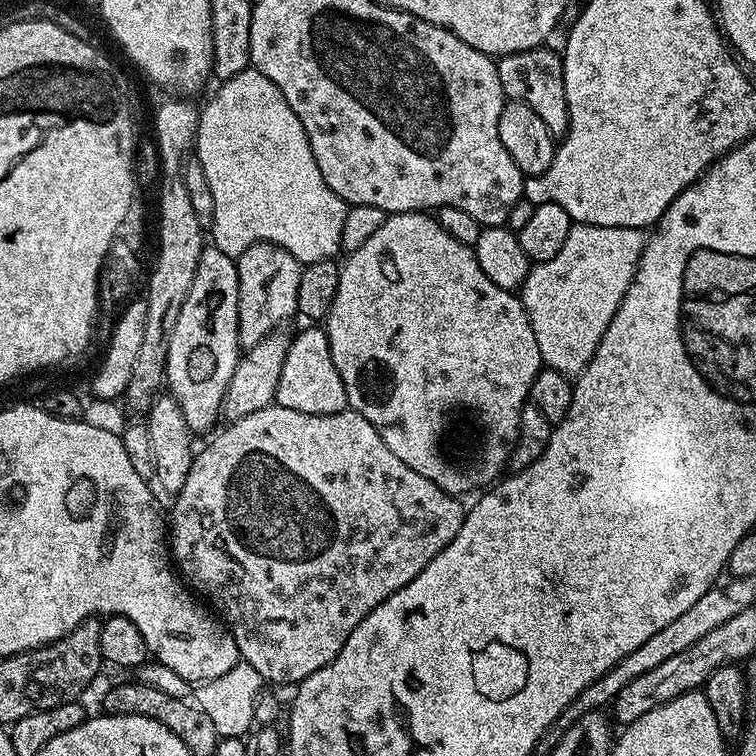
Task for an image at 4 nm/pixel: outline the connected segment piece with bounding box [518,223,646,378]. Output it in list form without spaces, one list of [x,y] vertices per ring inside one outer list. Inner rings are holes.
[[[573,223],[562,250],[558,250],[554,258],[541,264],[533,263],[529,267],[524,287],[519,289],[518,295],[528,311],[534,338],[538,338],[541,361],[547,367],[569,378],[575,378],[582,370],[586,370],[590,358],[594,358],[598,344],[602,342],[602,334],[610,326],[614,314],[618,314],[618,306],[622,298],[626,298],[626,290],[630,290],[645,239],[645,233],[639,228],[603,228]]]

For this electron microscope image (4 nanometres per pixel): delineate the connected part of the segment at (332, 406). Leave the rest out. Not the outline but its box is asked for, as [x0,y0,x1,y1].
[275,326,348,414]

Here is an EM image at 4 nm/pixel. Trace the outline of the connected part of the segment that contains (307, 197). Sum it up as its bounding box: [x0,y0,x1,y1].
[194,66,350,266]

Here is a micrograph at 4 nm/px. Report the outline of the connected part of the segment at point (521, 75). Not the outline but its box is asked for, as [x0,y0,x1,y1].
[496,46,568,138]

